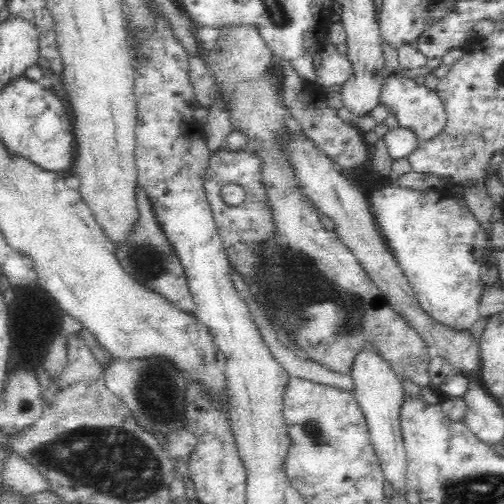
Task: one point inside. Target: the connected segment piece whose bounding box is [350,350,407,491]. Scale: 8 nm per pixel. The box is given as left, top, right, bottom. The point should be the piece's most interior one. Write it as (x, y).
(381, 395)

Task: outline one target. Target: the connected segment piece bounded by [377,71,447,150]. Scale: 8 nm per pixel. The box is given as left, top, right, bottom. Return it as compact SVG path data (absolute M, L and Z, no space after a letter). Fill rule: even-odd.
M409 71L406 72L387 72L386 78L382 80L380 92L377 95L377 101L382 108L388 110L388 114L392 114L398 120L398 126L405 128L413 134L415 143L413 150L418 150L422 146L428 144L432 138L436 138L446 126L447 114L444 101L440 99L440 95L432 88L426 88L424 84L418 84L412 78Z

